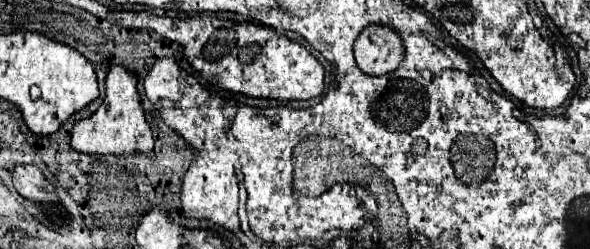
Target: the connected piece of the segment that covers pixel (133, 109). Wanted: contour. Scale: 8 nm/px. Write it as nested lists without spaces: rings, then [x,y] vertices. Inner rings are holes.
[[[112,64],[106,76],[106,98],[102,106],[88,118],[82,118],[72,128],[72,148],[80,152],[96,154],[132,154],[132,152],[152,152],[154,138],[146,122],[146,110],[142,108],[138,92],[138,76],[122,66]]]

